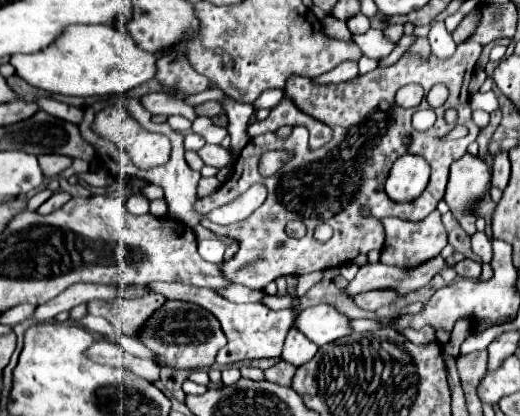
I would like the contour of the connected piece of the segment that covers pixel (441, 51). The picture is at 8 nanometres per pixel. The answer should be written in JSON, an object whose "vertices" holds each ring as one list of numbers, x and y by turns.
{"vertices":[[435,21,429,35,427,35,429,43,431,43,431,51,437,55,437,57,449,57,453,55,455,51,455,43,451,39,451,33,445,29,445,23,443,21]]}

